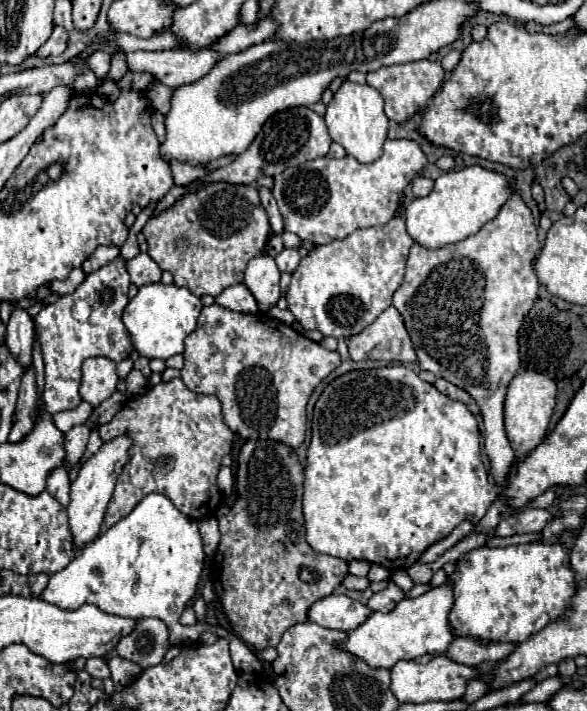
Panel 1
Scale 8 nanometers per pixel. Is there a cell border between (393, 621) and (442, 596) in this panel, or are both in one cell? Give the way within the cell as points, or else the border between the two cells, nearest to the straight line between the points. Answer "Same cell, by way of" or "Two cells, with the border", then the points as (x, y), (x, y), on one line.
Same cell, by way of (409, 609)

